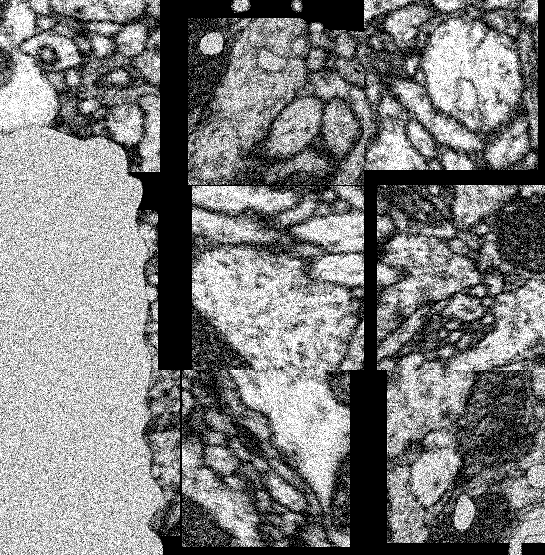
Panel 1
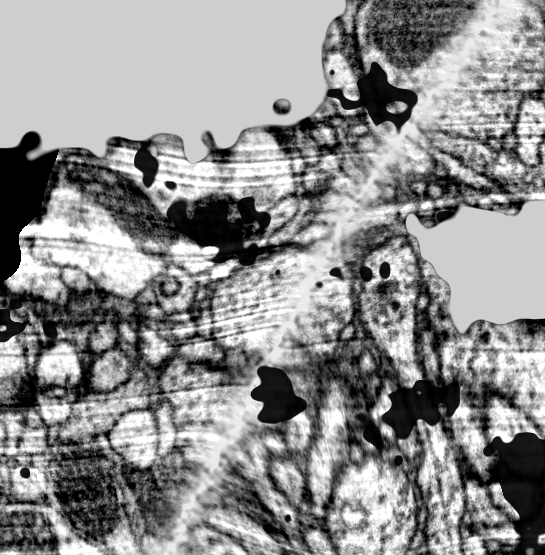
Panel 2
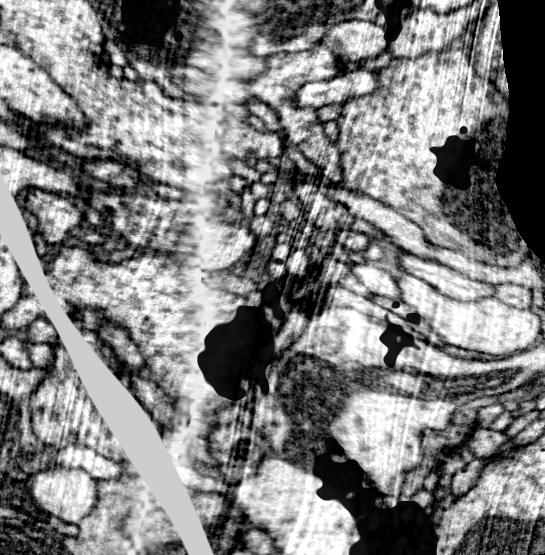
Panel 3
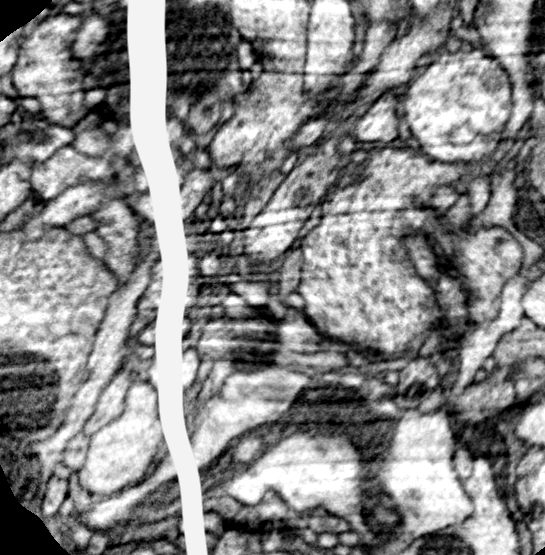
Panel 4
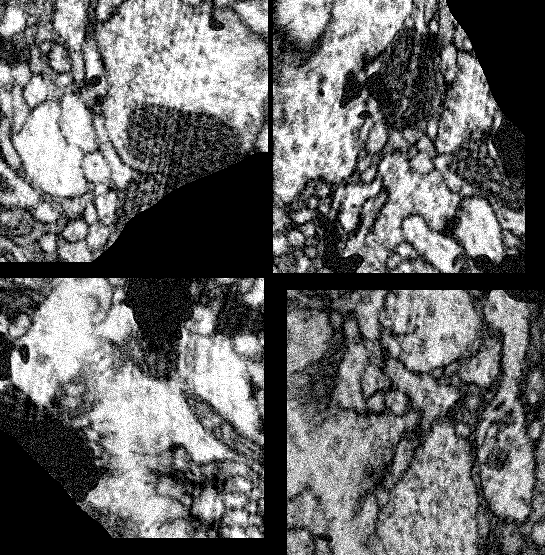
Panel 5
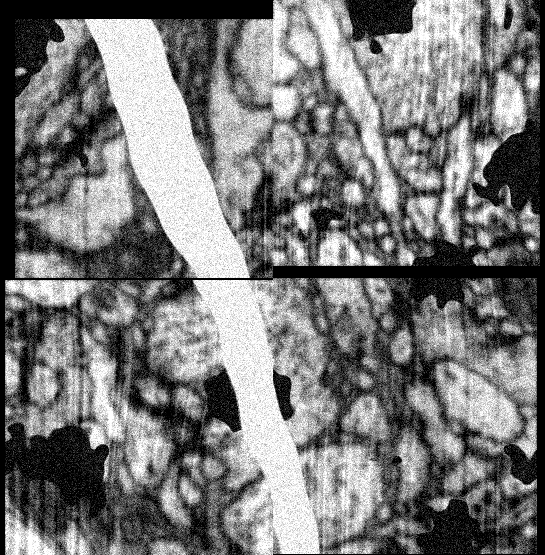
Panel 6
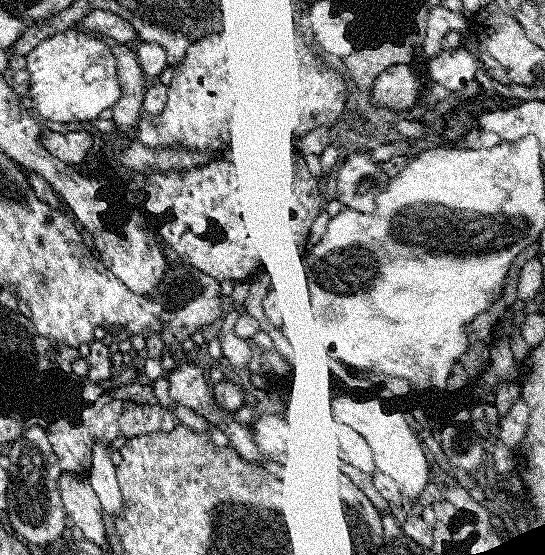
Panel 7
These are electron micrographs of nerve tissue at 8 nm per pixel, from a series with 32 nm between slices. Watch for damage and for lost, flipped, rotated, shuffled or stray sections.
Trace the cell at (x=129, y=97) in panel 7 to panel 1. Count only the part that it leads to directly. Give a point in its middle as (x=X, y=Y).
(x=414, y=97)

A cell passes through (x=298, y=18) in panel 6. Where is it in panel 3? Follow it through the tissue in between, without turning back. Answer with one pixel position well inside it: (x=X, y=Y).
(x=450, y=282)

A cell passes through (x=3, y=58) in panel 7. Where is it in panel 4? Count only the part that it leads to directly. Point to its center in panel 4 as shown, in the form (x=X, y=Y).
(x=466, y=4)

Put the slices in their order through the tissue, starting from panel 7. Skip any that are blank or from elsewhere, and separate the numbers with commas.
7, 1, 2, 5, 3, 4, 6

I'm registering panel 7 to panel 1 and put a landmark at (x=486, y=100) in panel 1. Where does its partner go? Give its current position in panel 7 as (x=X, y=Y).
(x=87, y=57)

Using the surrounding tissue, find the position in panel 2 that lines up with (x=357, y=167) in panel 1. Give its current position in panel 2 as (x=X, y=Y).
(x=487, y=515)

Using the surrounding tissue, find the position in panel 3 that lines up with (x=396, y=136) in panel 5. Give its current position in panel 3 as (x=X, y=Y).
(x=200, y=61)

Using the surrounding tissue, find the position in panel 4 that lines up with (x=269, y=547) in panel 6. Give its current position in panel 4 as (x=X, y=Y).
(x=501, y=110)

